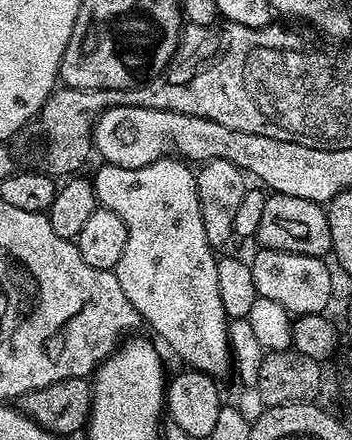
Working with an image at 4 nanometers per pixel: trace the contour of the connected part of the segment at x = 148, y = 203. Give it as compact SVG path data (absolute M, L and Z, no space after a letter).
M177 157L157 159L151 165L139 169L101 165L91 175L91 182L98 204L119 213L119 217L123 217L123 225L127 225L127 246L123 248L123 257L119 257L119 265L115 268L116 283L123 285L127 301L135 305L146 324L153 326L154 333L158 335L156 338L162 344L165 342L192 370L214 377L230 374L230 320L223 309L223 300L219 297L218 256L207 241L207 232L203 229L203 209L199 207L194 168Z

